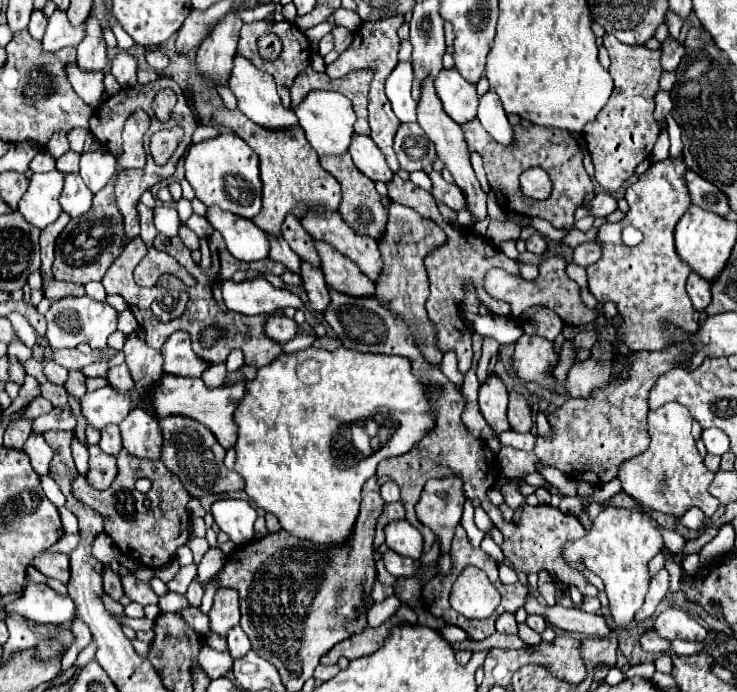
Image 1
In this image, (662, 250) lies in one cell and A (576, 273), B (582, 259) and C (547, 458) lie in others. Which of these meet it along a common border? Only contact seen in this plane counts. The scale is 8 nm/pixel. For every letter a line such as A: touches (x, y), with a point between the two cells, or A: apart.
A: touches (586, 277)
B: touches (600, 253)
C: touches (648, 350)

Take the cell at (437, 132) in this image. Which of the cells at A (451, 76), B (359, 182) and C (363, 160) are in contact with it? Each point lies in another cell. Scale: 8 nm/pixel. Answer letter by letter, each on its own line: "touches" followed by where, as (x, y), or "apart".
A: touches (442, 105)
B: apart
C: apart

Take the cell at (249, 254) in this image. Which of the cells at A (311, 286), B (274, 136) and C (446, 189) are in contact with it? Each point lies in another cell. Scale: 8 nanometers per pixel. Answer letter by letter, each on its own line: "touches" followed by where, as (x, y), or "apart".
A: apart
B: touches (258, 227)
C: apart

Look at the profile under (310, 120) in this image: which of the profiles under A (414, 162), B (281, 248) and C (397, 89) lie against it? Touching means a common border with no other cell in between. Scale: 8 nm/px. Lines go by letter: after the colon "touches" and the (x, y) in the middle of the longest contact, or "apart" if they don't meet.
A: apart
B: apart
C: apart

